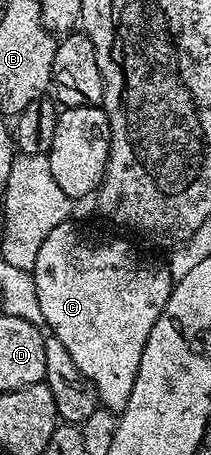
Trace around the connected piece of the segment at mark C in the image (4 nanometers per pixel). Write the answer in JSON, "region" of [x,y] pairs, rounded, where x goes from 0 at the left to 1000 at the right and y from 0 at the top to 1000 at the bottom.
{"region":[[[318,488],[209,523],[156,607],[232,736],[303,752],[360,813],[436,840],[469,890],[573,910],[626,875],[701,734],[825,635],[801,587],[668,563],[597,527],[460,527]]]}

